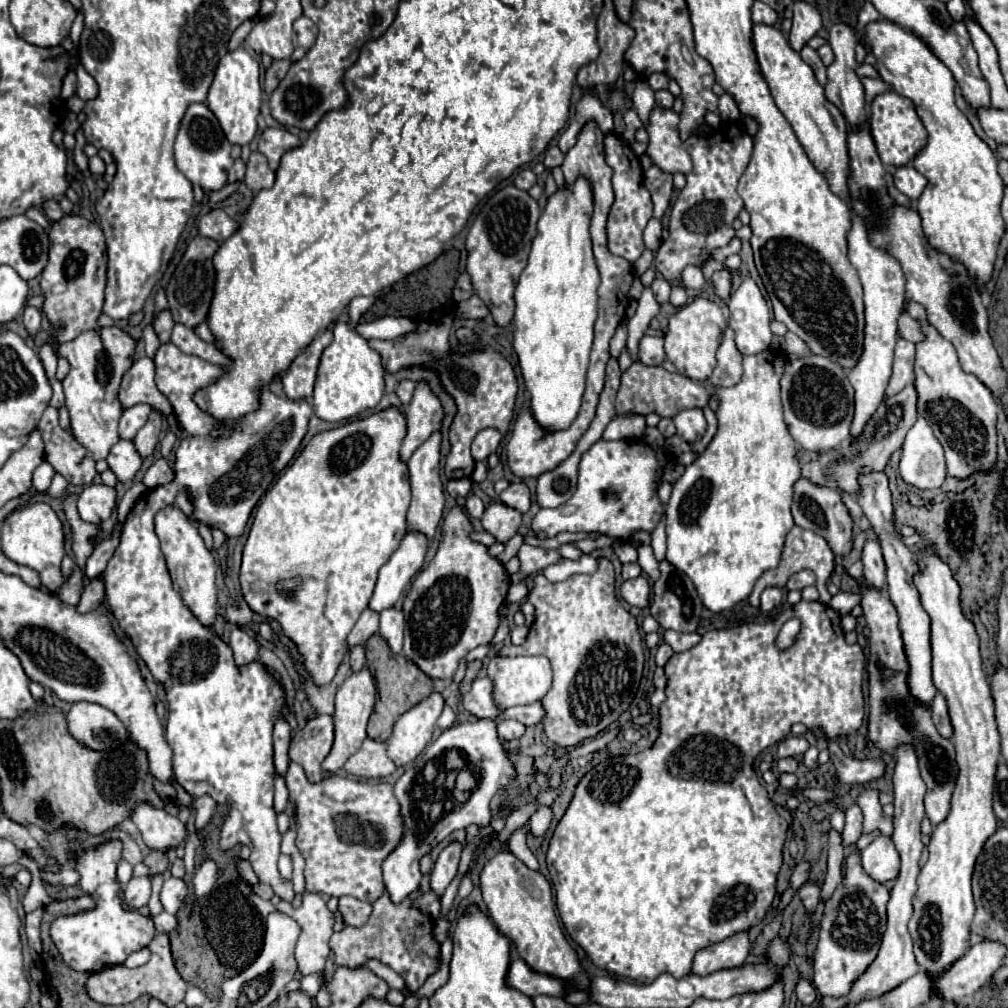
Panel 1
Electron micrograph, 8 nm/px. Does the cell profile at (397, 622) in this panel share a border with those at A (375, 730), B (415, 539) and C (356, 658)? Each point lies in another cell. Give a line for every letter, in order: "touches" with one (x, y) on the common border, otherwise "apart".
A: touches (388, 645)
B: touches (386, 609)
C: apart

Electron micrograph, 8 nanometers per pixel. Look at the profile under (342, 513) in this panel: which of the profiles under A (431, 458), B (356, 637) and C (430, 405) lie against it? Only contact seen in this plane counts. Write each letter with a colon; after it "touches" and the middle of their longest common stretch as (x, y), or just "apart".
A: touches (410, 497)
B: touches (352, 628)
C: touches (402, 439)

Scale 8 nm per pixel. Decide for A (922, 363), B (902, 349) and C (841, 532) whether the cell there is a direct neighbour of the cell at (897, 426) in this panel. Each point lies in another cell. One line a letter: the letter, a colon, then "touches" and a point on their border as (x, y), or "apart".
A: touches (917, 399)
B: touches (899, 390)
C: touches (819, 483)

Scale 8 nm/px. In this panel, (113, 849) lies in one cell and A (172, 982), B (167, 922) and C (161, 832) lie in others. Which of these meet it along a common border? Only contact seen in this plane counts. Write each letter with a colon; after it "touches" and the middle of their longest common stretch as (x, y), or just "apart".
A: touches (106, 968)
B: touches (154, 926)
C: apart

